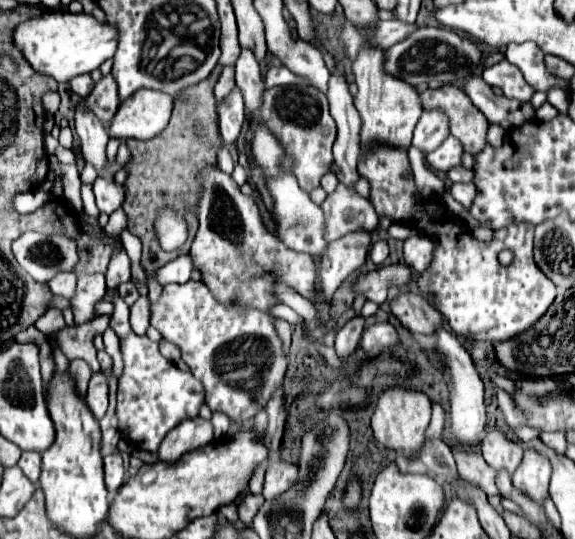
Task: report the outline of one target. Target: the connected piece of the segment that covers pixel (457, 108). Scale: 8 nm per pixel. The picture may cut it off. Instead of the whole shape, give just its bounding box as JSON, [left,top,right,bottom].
[419,84,489,154]

